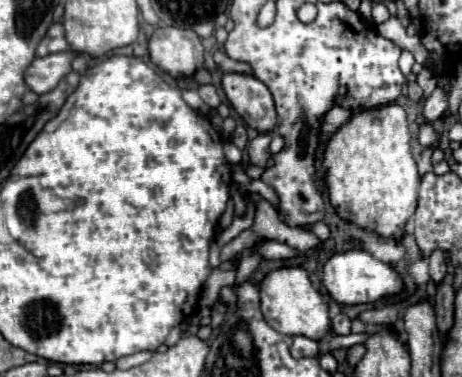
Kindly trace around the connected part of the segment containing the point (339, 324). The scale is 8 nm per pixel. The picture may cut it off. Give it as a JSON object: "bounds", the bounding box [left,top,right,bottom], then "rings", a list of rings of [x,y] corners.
{"bounds":[332,313,350,335],"rings":[[[338,313],[334,319],[332,319],[332,331],[336,335],[348,335],[350,333],[350,319],[344,315],[344,313]]]}

